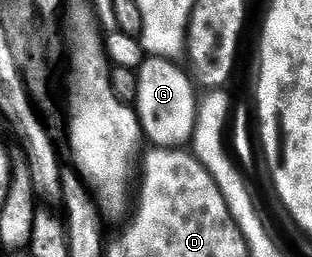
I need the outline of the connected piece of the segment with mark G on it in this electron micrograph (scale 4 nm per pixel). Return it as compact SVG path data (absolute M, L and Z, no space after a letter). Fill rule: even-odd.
M146 58L136 72L137 103L135 110L141 121L141 129L146 140L158 148L184 148L195 133L199 94L189 80L190 72L181 68L180 62L172 59Z

